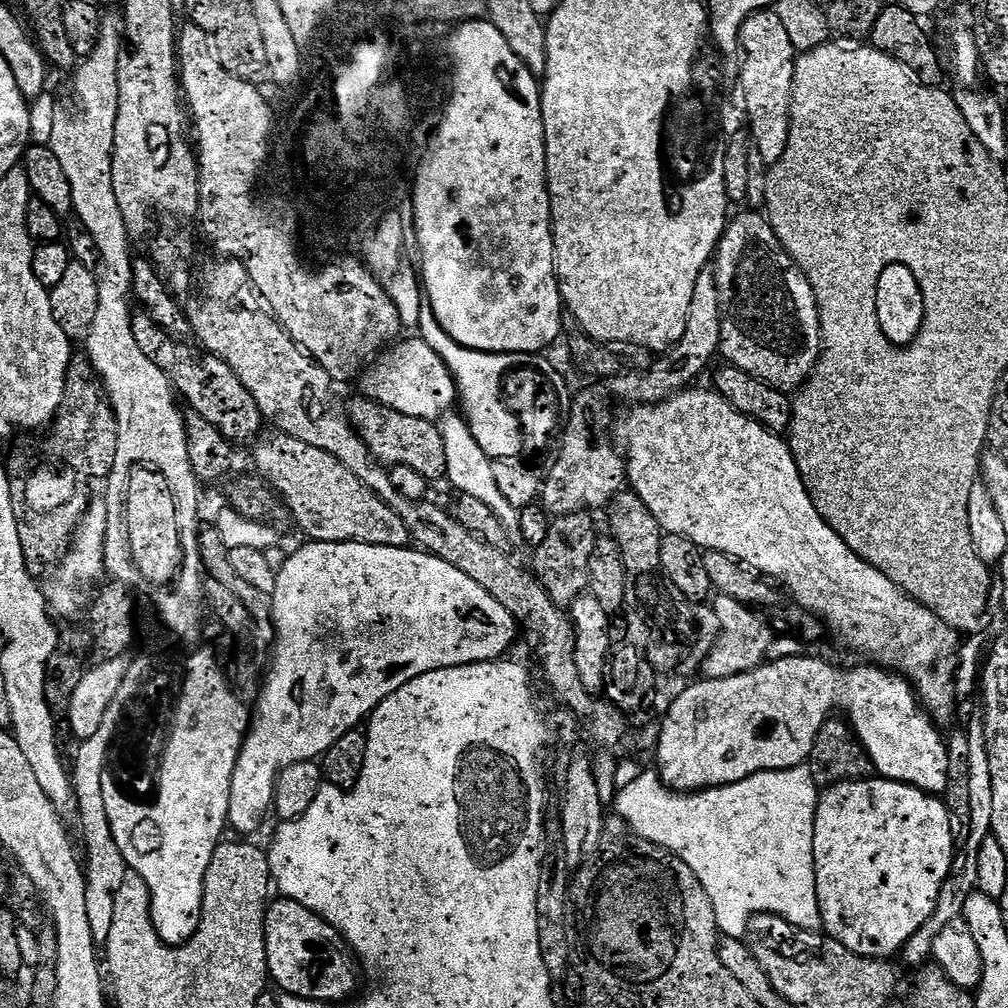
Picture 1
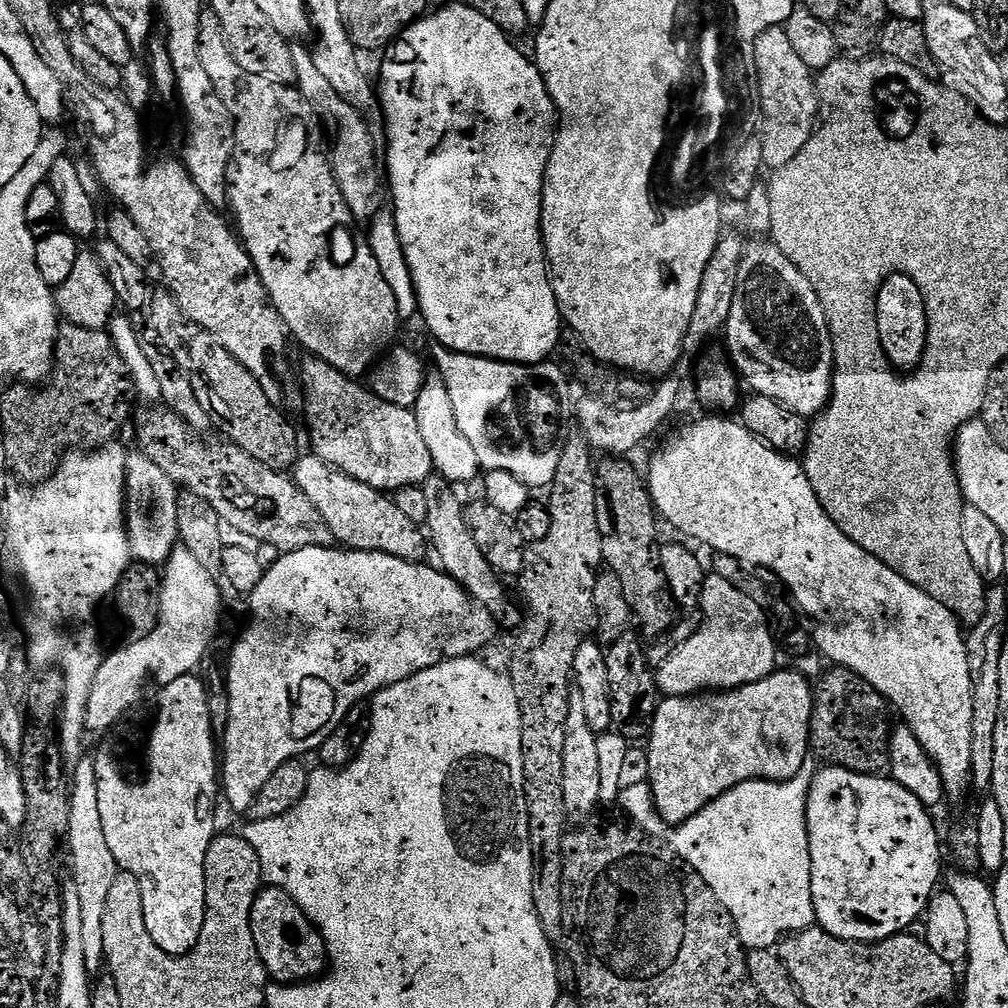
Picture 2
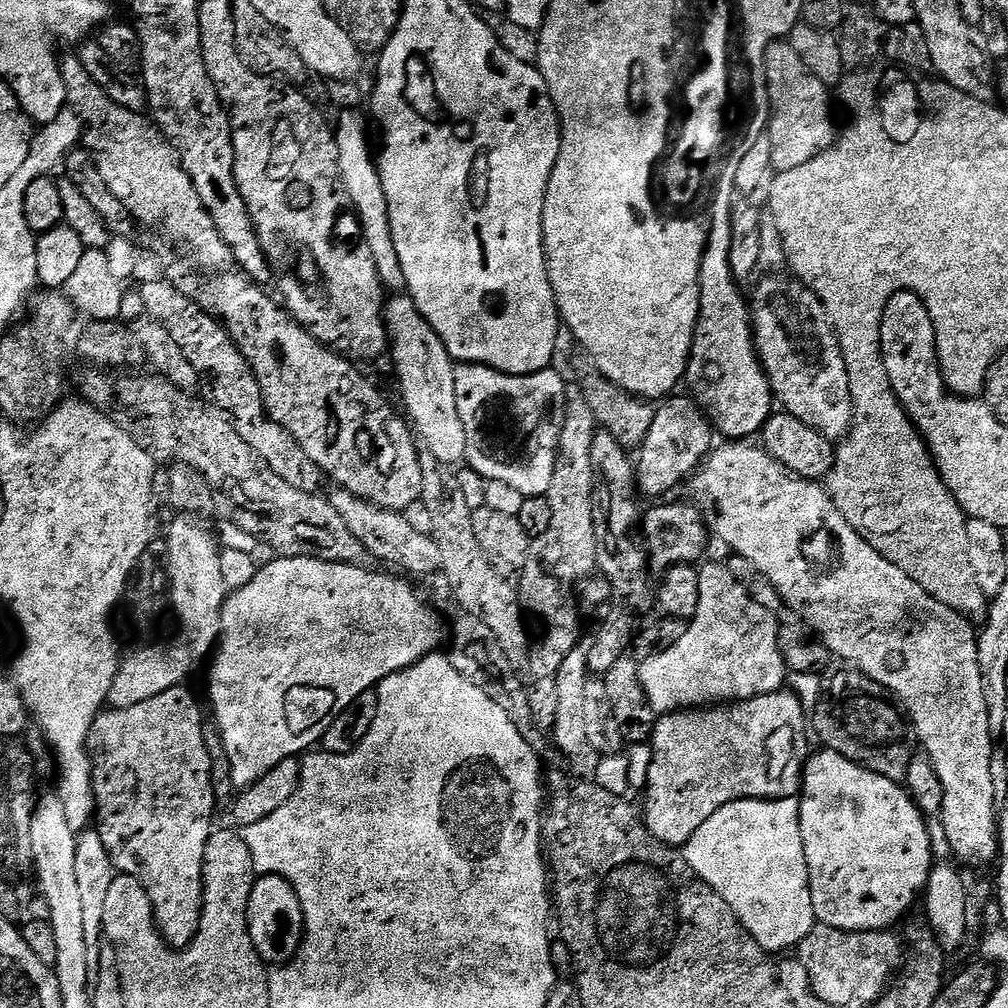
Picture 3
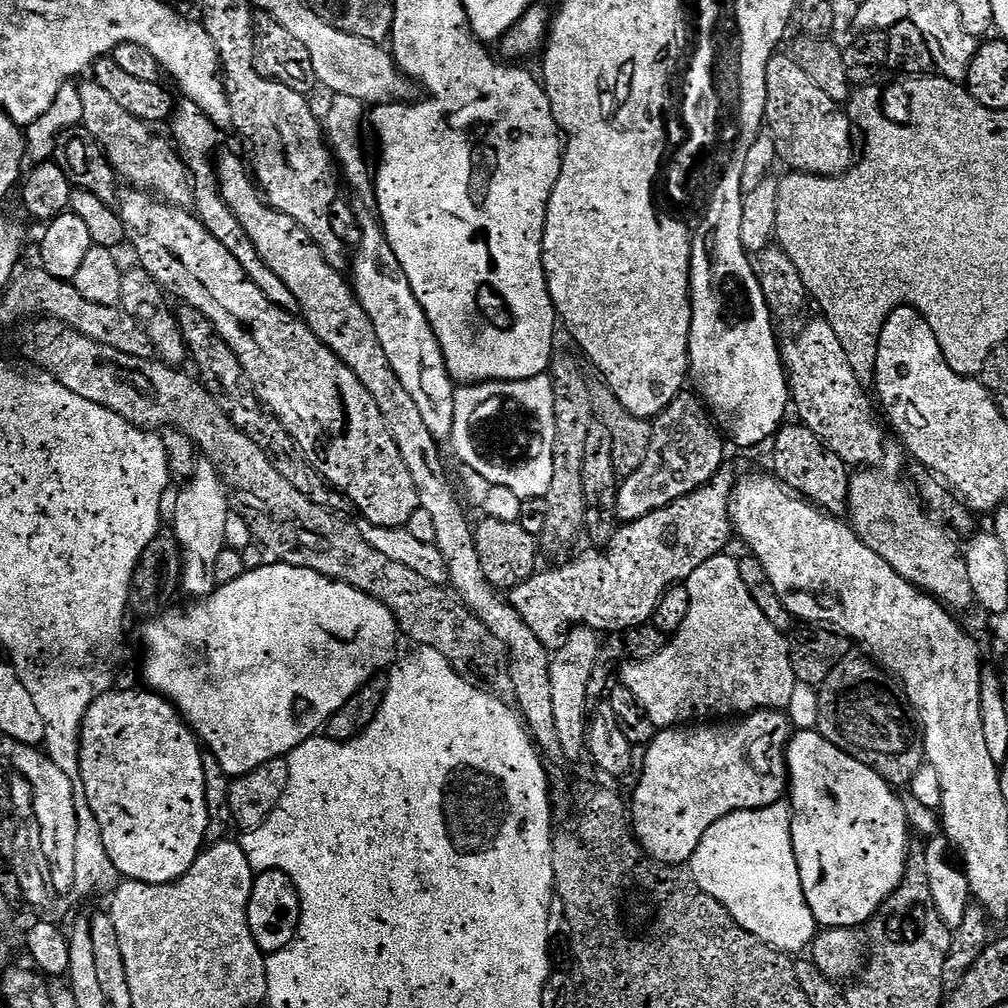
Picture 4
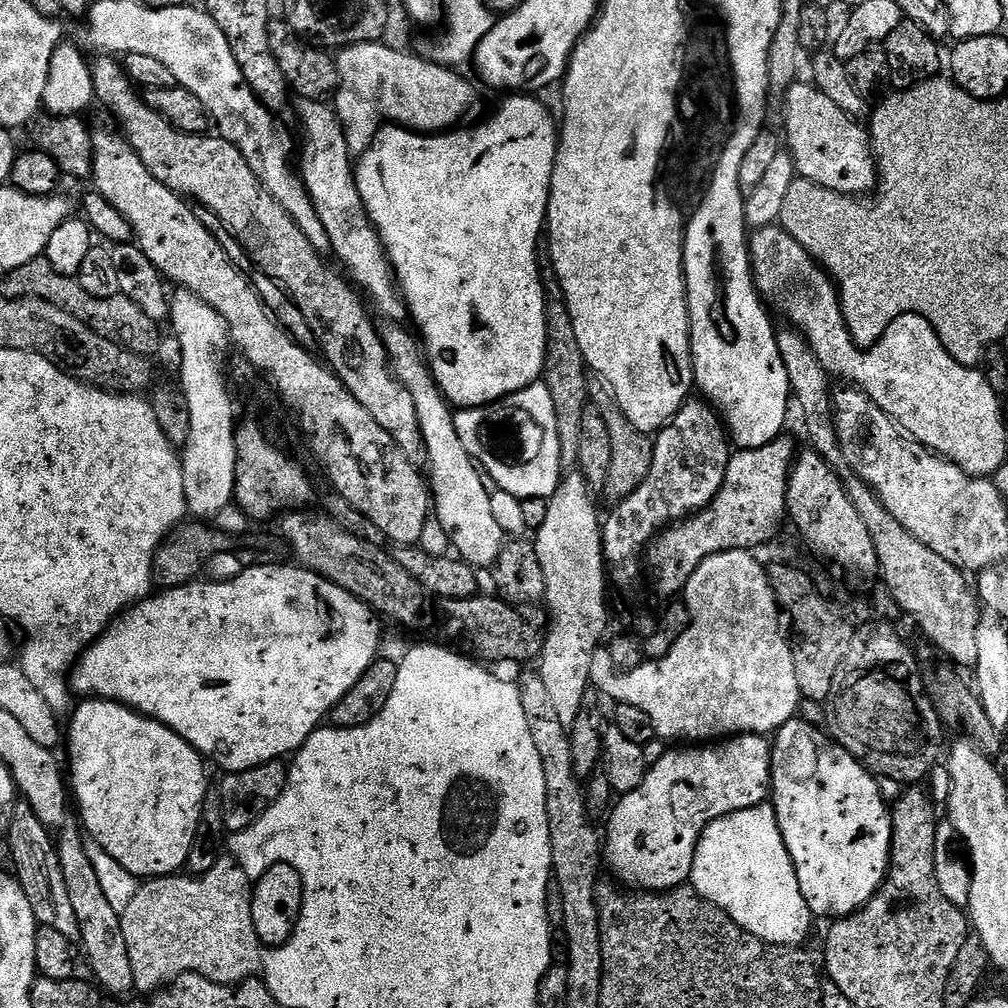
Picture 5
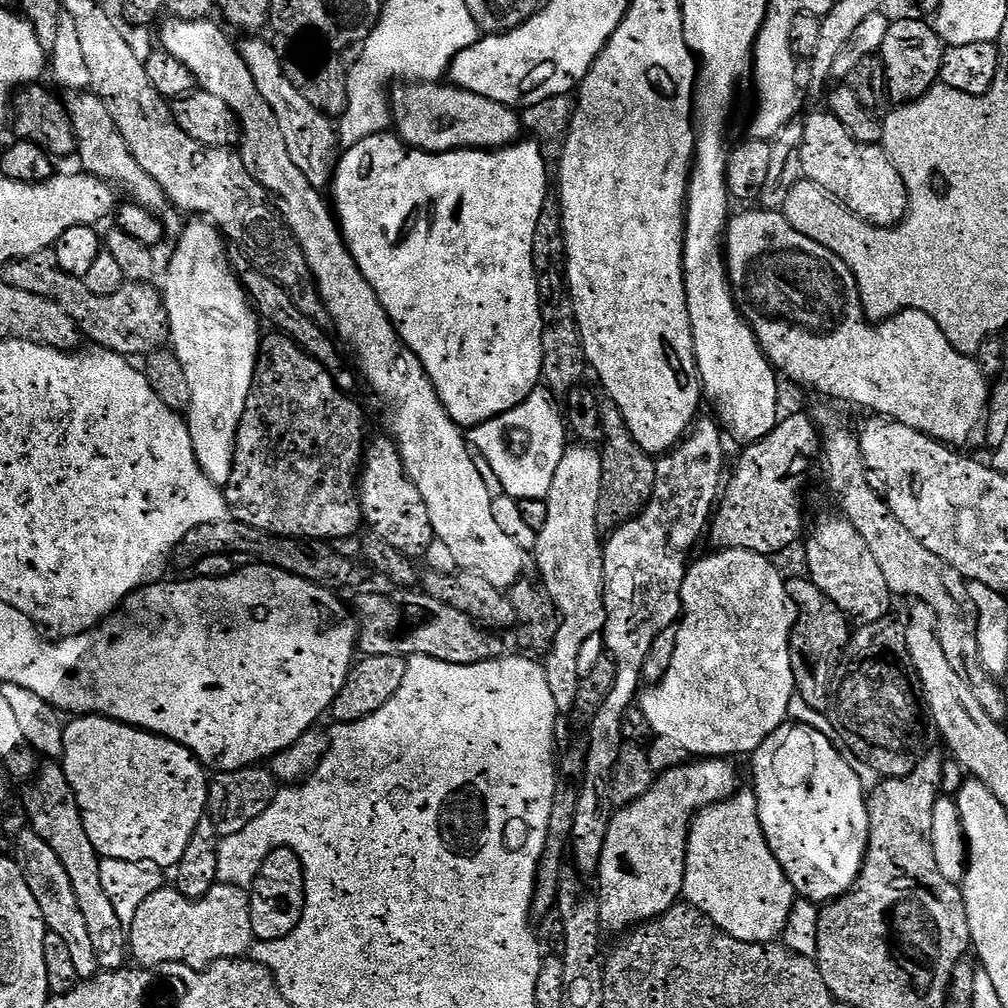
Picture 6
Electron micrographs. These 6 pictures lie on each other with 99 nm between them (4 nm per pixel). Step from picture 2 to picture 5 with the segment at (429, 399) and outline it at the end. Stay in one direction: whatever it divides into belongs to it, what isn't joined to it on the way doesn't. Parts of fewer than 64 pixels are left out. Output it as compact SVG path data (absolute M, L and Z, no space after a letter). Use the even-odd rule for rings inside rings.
M297 99L295 103L296 116L304 127L305 140L304 149L300 152L300 164L298 160L298 175L318 210L318 218L322 218L322 226L326 226L334 256L348 267L347 275L351 283L367 297L370 304L372 299L373 309L376 307L388 322L407 321L408 305L404 303L400 286L396 283L396 274L388 261L388 251L364 209L362 194L358 194L354 157L346 146L346 134L335 111L324 102Z

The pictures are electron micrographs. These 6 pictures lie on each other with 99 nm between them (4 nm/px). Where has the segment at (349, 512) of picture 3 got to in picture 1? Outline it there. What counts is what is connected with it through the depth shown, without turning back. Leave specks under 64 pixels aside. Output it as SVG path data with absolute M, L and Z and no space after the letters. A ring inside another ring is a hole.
M276 434L256 452L256 464L286 507L292 511L296 524L305 532L309 541L334 542L341 544L353 540L359 544L378 546L409 547L410 537L406 522L382 498L378 498L338 458L298 442L298 438Z

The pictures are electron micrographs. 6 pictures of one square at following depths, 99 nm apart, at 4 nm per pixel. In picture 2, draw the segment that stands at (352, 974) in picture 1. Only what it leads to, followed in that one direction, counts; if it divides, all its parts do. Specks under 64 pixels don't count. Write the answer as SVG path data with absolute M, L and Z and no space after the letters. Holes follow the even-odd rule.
M261 887L254 898L250 914L250 930L254 934L254 946L262 958L269 977L277 984L303 984L324 975L329 967L328 951L320 931L306 918L294 898L282 888Z

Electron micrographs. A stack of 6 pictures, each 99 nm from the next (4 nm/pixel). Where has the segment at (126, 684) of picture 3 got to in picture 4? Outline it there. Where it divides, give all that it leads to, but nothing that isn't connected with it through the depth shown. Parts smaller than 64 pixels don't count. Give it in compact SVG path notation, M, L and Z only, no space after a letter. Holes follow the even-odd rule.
M201 459L196 465L194 474L183 485L176 496L176 509L172 520L176 523L174 535L180 544L182 571L180 584L192 595L192 598L203 598L216 591L214 582L214 562L226 546L226 516L230 511L230 492L224 487L216 465Z

